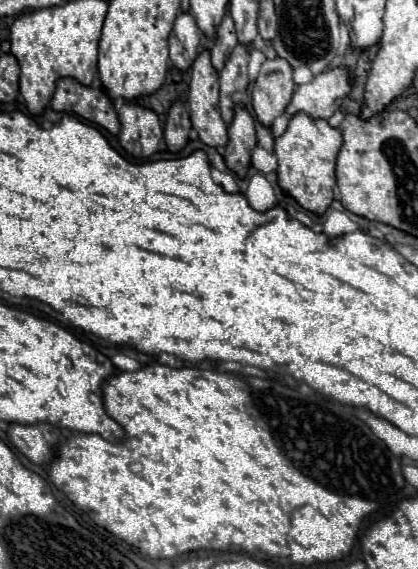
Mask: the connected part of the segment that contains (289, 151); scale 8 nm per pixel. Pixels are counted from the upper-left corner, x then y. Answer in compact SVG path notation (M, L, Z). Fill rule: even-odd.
M296 113L290 117L286 133L276 139L274 155L278 159L278 185L280 189L292 197L302 209L312 211L316 215L324 215L330 203L334 201L336 187L336 157L342 149L342 133L328 125L328 121L312 119L306 113Z

